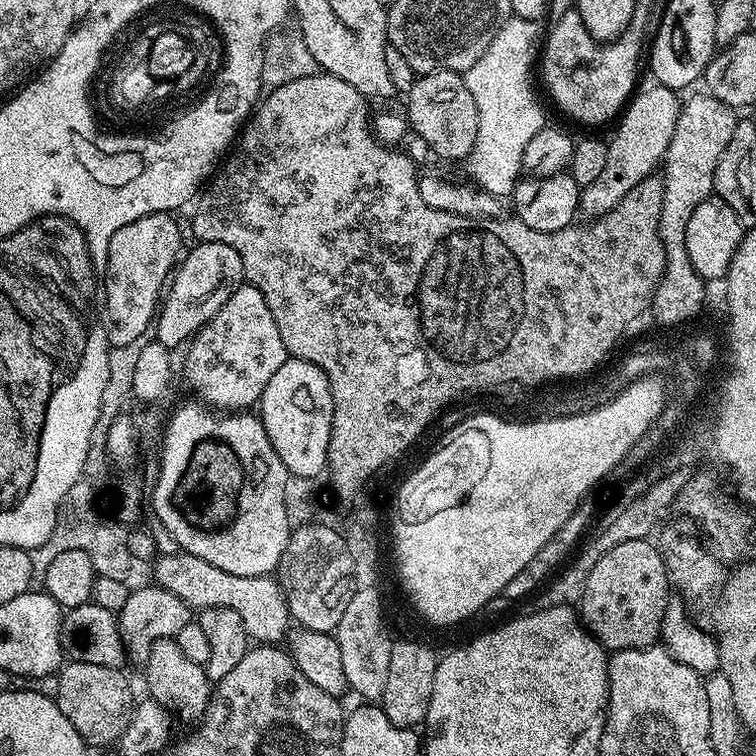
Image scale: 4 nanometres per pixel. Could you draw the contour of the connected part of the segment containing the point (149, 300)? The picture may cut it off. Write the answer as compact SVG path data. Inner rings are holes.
M155 212L138 218L138 222L122 226L116 231L114 238L110 238L108 263L102 277L102 319L104 329L108 331L108 342L111 347L126 346L126 342L134 342L134 338L142 338L142 334L149 331L150 325L158 315L162 293L177 267L181 252L179 226L166 212Z

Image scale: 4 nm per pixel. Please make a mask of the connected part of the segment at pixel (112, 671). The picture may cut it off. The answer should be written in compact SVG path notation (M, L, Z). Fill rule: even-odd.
M73 660L59 669L56 680L54 699L58 710L66 714L70 726L78 730L85 744L112 744L119 741L120 735L132 717L134 699L132 700L132 684L124 677L125 673L110 666L94 666L94 662L78 662Z

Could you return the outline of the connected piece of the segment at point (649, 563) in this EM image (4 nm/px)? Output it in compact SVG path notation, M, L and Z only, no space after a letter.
M651 539L622 542L590 570L586 590L578 601L578 615L585 628L609 653L631 648L651 648L660 640L662 618L670 599L670 577L664 555Z

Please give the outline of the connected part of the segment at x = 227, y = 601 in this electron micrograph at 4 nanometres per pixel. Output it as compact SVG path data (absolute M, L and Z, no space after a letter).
M179 550L161 555L157 560L155 583L170 590L170 594L178 594L178 598L182 598L182 602L186 602L189 608L235 610L242 618L242 626L246 626L249 637L260 644L276 646L289 635L288 603L283 587L277 581L275 584L271 575L226 574L226 570L218 570L218 566L210 566L210 562L202 562L202 558Z

